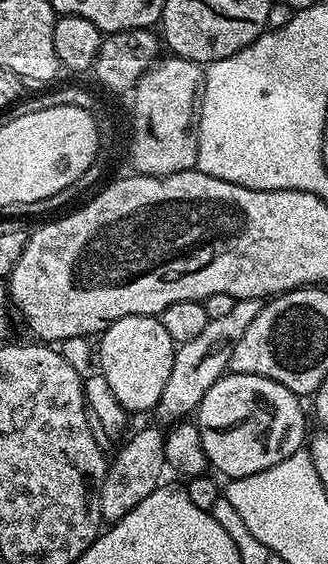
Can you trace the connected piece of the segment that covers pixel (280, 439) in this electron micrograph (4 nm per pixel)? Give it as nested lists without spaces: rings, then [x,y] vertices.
[[[227,372],[225,377],[221,377],[216,383],[212,383],[212,387],[208,391],[208,395],[204,395],[204,399],[200,403],[196,414],[196,424],[200,431],[200,439],[202,446],[206,452],[206,460],[211,466],[214,465],[223,473],[223,478],[233,479],[236,477],[247,477],[248,475],[256,475],[256,471],[268,471],[268,467],[276,467],[276,463],[280,463],[280,459],[288,459],[288,455],[292,455],[297,449],[303,448],[304,442],[308,437],[308,428],[306,429],[306,417],[308,421],[308,413],[302,410],[299,394],[288,391],[288,387],[284,387],[280,383],[276,383],[267,377],[260,375],[244,375],[243,373]]]

